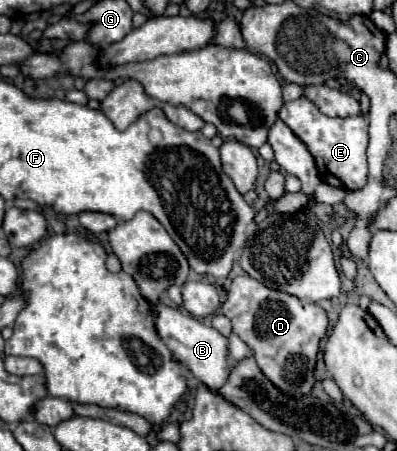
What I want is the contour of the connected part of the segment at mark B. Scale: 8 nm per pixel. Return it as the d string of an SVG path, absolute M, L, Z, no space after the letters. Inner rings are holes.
M155 305L155 327L157 327L157 335L173 351L173 357L177 361L183 361L187 369L201 383L205 383L209 389L215 389L215 391L227 383L229 373L231 373L231 363L227 359L229 357L229 339L225 335L221 335L209 323L203 323L167 305Z

